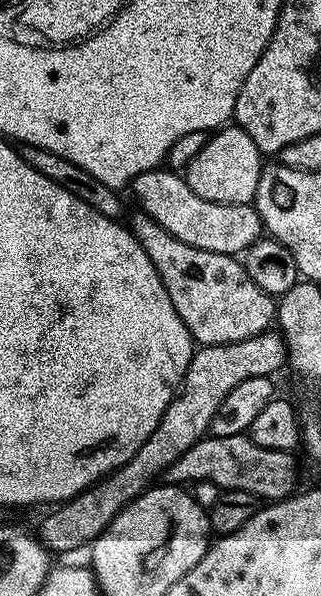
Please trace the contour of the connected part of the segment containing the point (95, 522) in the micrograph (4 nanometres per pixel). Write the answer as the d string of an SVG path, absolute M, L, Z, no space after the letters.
M268 329L241 341L232 343L209 343L200 346L191 356L191 365L183 377L181 390L165 409L157 429L137 449L137 453L125 465L110 475L103 476L98 483L80 491L71 499L60 502L52 515L43 519L37 530L37 538L52 553L75 551L94 543L95 538L109 526L131 504L142 495L189 449L198 439L210 432L211 422L225 397L249 377L274 376L275 371L284 370L287 361L287 346L278 330Z

